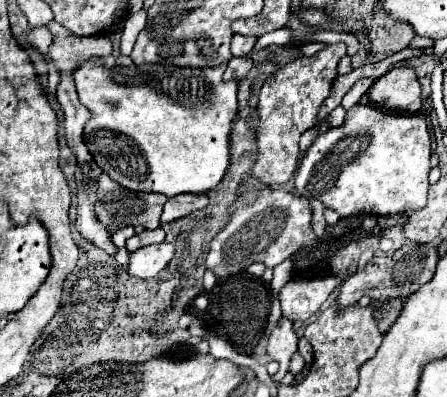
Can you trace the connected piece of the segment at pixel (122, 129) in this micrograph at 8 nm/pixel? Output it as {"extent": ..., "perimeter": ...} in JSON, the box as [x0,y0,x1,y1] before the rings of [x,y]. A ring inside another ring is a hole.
{"extent":[75,56,239,198],"perimeter":[[[107,56],[107,58],[91,58],[89,62],[85,62],[83,66],[79,66],[75,70],[75,84],[77,84],[77,94],[83,106],[87,106],[93,116],[85,126],[85,144],[91,150],[95,162],[99,164],[101,170],[105,170],[115,182],[119,182],[121,186],[133,190],[133,192],[159,192],[165,194],[167,198],[173,198],[177,194],[207,194],[211,192],[225,176],[229,164],[231,164],[231,146],[229,146],[229,136],[231,136],[231,122],[235,120],[237,112],[239,112],[239,104],[237,104],[237,80],[223,80],[223,72],[225,72],[225,64],[221,64],[219,68],[175,68],[175,66],[163,66],[163,64],[143,64],[143,66],[135,66],[131,62],[131,58],[127,56]]]}

